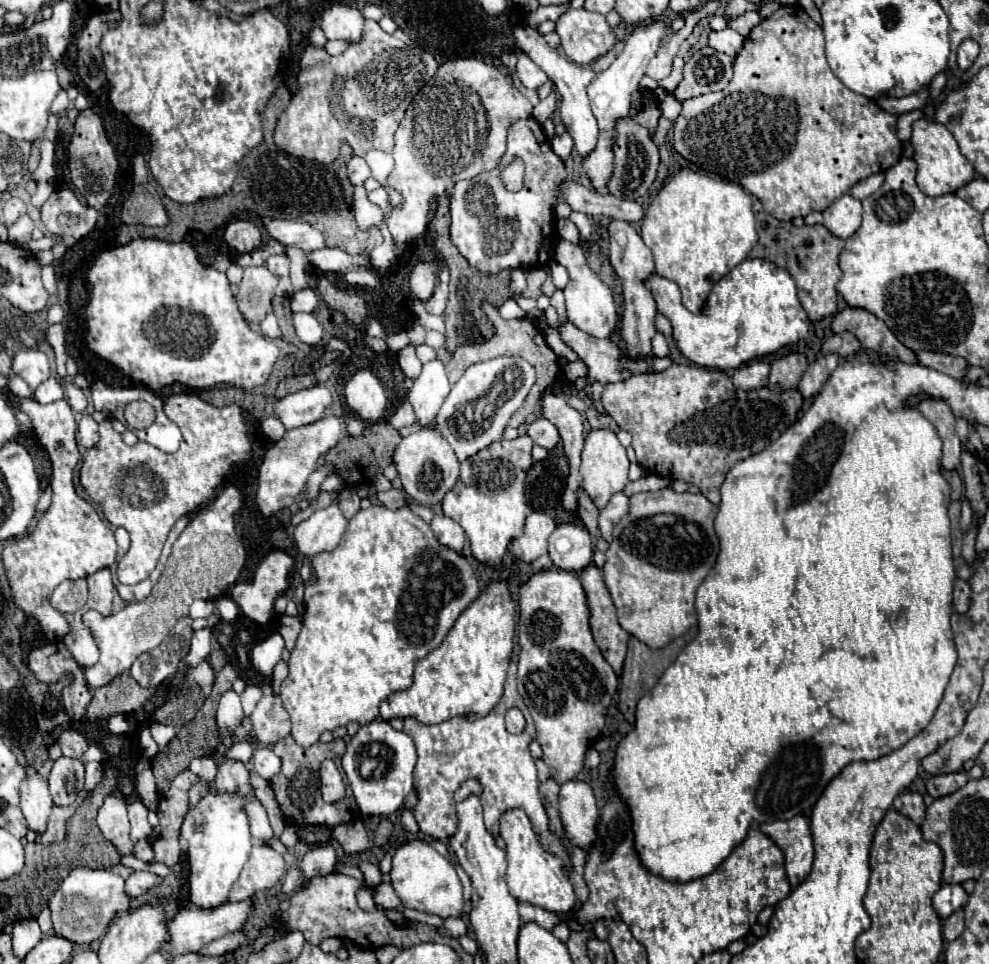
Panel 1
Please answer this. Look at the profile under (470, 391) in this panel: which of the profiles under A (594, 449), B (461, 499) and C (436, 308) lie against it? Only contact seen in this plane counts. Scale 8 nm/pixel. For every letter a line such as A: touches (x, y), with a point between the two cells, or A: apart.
A: apart
B: touches (480, 450)
C: apart

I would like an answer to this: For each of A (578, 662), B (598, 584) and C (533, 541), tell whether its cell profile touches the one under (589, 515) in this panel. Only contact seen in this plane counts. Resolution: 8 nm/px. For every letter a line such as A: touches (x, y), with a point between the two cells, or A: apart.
A: apart
B: apart
C: apart

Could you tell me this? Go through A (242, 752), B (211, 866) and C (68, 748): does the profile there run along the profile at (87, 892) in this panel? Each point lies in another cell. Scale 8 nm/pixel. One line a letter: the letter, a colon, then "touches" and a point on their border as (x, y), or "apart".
A: apart
B: apart
C: apart

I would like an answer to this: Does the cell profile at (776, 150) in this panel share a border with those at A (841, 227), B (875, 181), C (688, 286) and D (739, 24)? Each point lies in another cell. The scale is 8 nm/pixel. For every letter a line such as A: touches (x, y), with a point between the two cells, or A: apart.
A: touches (835, 200)
B: touches (865, 178)
C: touches (726, 180)
D: touches (752, 28)

